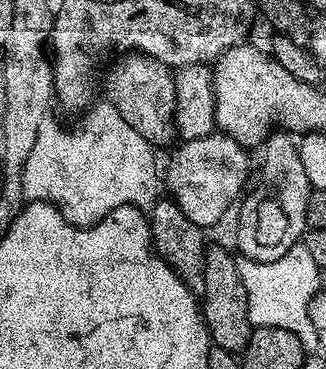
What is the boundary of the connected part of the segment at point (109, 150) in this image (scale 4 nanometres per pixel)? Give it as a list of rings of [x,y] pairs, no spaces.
[[[107,102],[93,103],[84,118],[84,128],[77,132],[63,132],[52,118],[44,119],[22,174],[25,201],[53,204],[76,228],[89,228],[106,218],[110,210],[118,210],[118,206],[127,204],[134,205],[145,214],[151,213],[152,205],[162,192],[162,176],[156,173],[156,156],[152,153],[155,152],[154,145],[142,138],[142,134],[138,134],[134,126],[129,126],[126,118],[122,118],[122,114],[118,114],[118,110]]]

